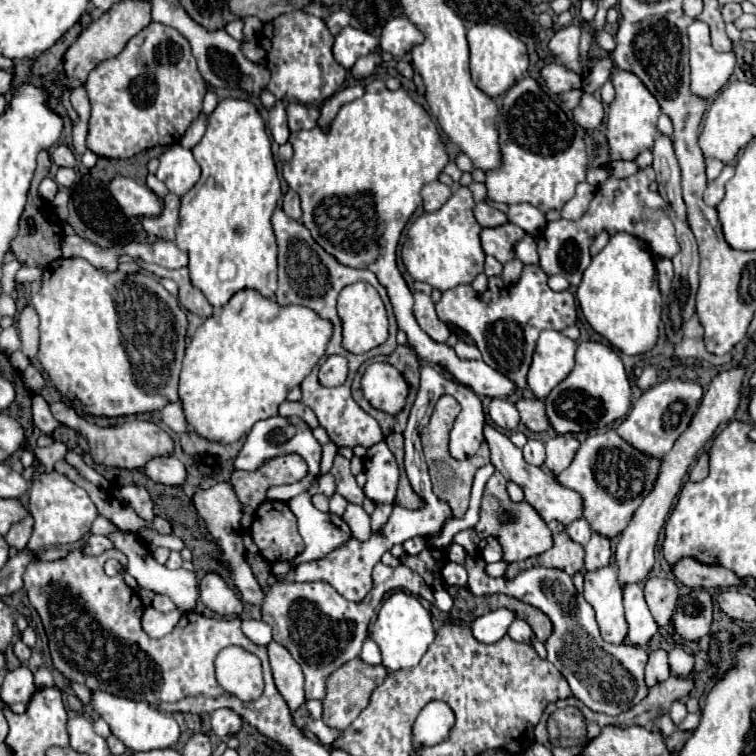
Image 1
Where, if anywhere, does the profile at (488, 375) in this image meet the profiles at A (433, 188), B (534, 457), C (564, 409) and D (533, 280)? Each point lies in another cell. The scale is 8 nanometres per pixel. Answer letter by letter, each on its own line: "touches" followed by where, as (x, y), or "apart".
A: touches (421, 189)
B: apart
C: apart
D: touches (501, 372)

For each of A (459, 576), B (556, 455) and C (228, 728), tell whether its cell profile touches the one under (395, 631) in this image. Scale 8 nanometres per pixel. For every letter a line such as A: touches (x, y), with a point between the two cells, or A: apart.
A: apart
B: apart
C: apart

